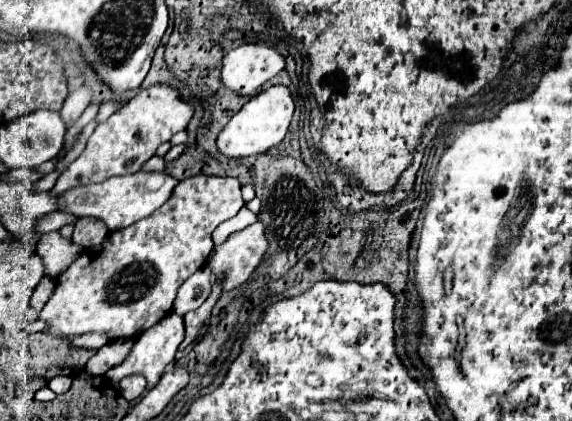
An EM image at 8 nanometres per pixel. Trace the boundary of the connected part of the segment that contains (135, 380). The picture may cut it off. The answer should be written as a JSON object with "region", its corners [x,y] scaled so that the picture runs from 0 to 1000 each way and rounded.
{"region":[[[248,891],[220,893],[210,905],[210,933],[224,952],[241,948],[252,924],[255,924],[255,900]]]}

